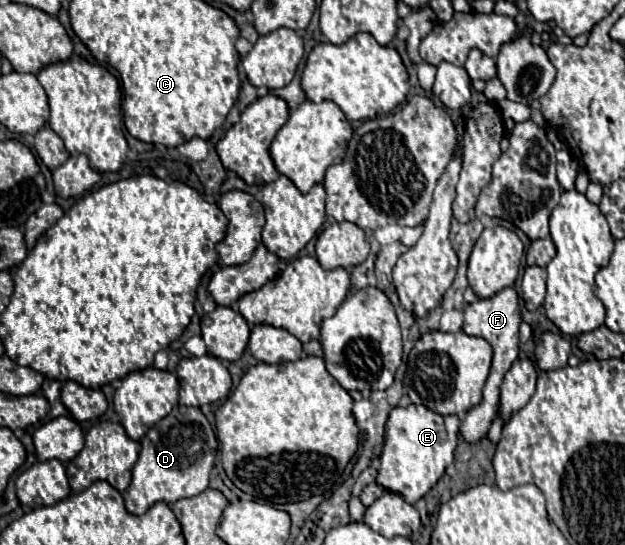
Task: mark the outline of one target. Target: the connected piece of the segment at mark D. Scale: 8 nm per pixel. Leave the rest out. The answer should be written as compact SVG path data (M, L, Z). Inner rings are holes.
M176 405L162 423L150 427L150 431L140 439L142 451L134 465L132 483L124 491L126 509L134 515L146 513L154 503L164 501L168 505L182 497L194 497L208 487L210 471L216 461L218 441L212 431L210 421L198 407Z

